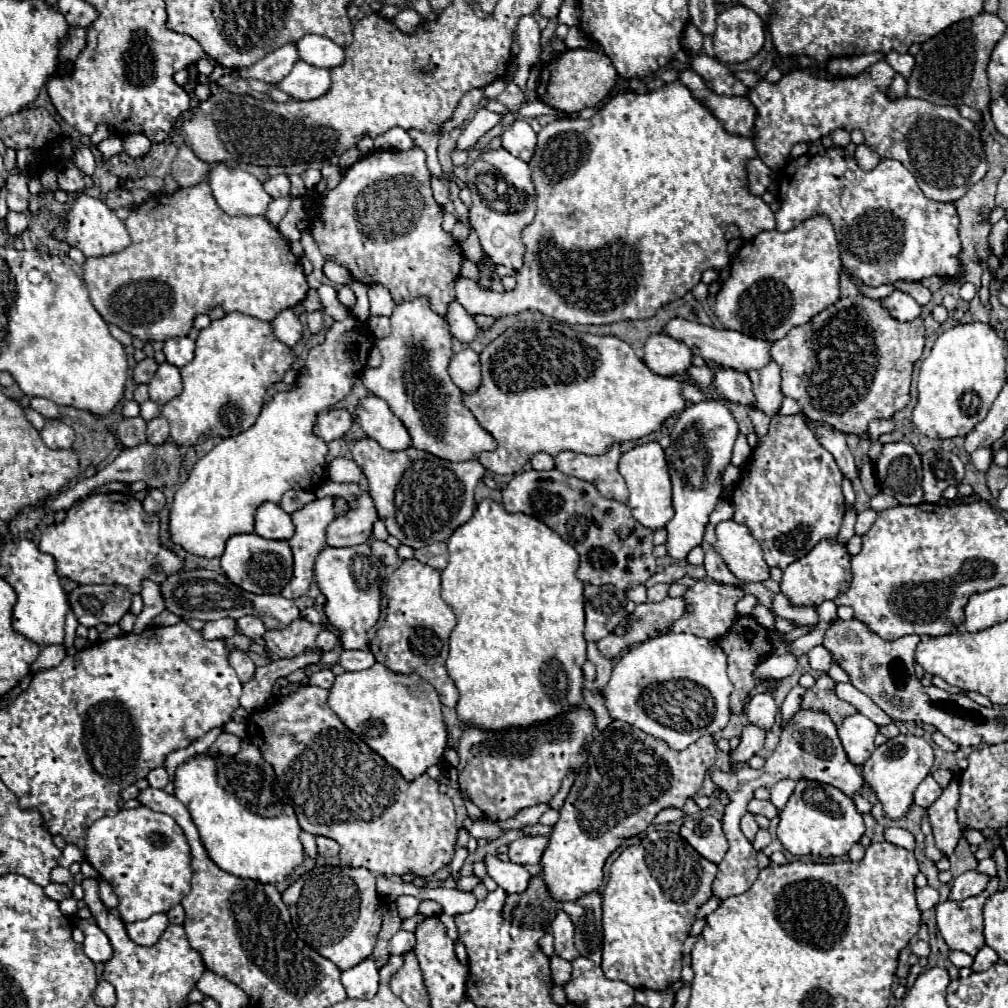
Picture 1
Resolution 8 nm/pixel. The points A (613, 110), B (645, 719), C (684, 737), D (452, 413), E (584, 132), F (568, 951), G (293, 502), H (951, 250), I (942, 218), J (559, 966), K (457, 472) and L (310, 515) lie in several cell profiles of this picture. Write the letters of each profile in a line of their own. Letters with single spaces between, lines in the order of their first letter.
A E
B C
D
F
G
H I
J
K
L

